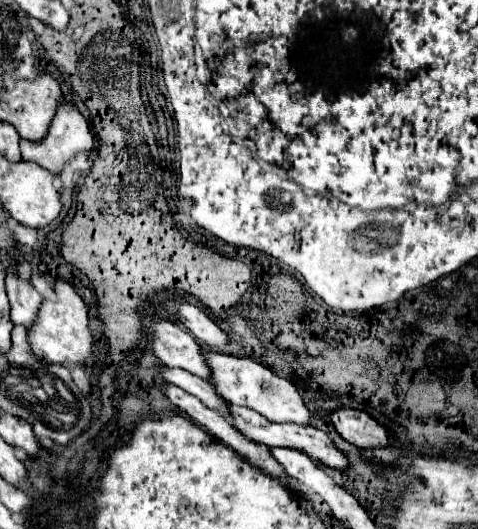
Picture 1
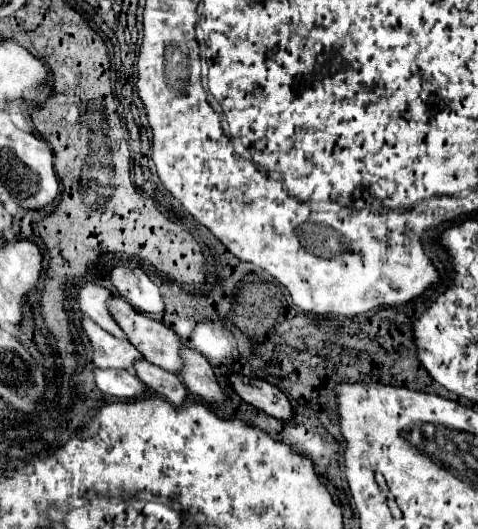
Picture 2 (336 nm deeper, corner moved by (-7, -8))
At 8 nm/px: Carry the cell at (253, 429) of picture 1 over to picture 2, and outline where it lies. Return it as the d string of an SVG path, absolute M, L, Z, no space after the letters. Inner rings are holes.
M144 359L134 361L132 371L136 373L136 377L150 391L154 391L156 395L168 399L172 405L182 405L184 403L188 393L186 393L186 387L182 385L182 381L174 373L168 373L166 369L156 367L156 365L152 365L152 363L144 361Z

